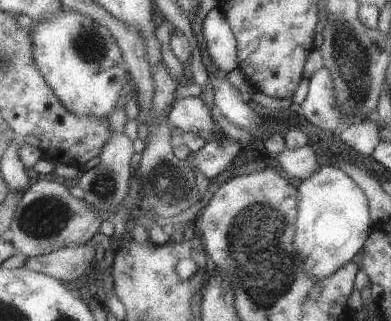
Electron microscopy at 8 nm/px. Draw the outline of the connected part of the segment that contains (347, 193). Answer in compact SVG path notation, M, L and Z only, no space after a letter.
M326 165L302 180L299 191L294 249L312 279L326 279L340 271L363 249L375 223L370 219L368 199L354 179L338 165Z

